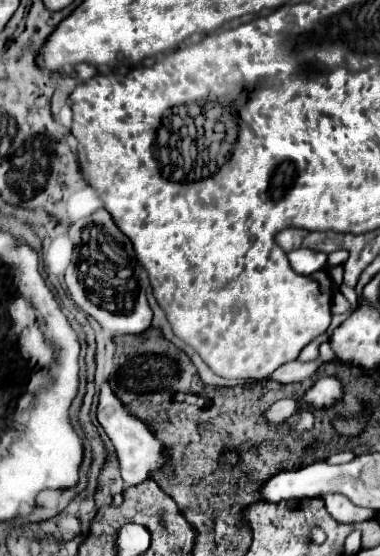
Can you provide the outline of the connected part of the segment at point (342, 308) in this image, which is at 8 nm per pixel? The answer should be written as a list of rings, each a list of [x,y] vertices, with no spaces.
[[[337,292],[332,300],[331,313],[333,315],[345,313],[350,310],[350,307],[351,306],[344,295],[340,292]]]

